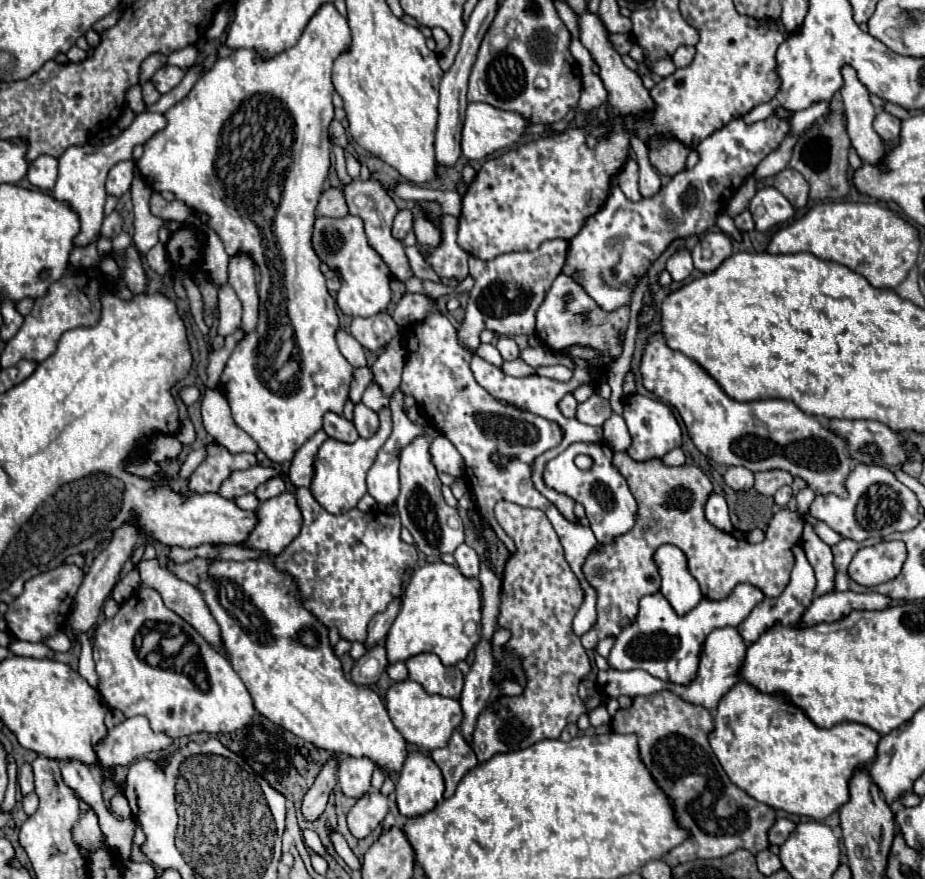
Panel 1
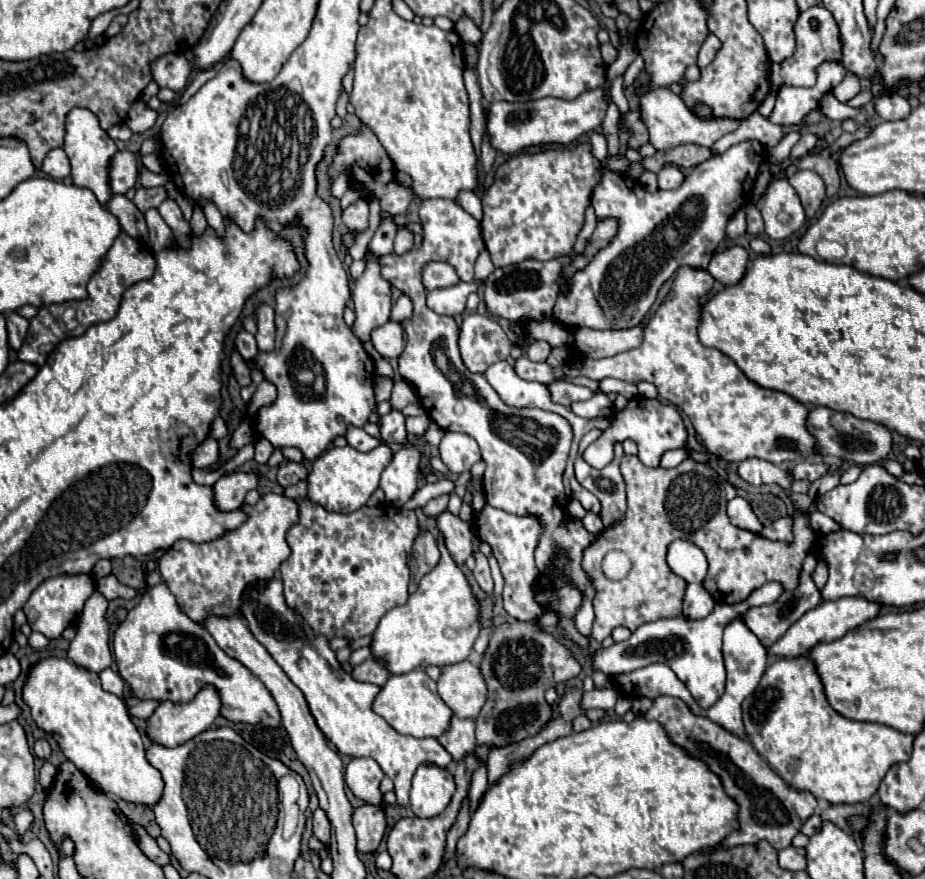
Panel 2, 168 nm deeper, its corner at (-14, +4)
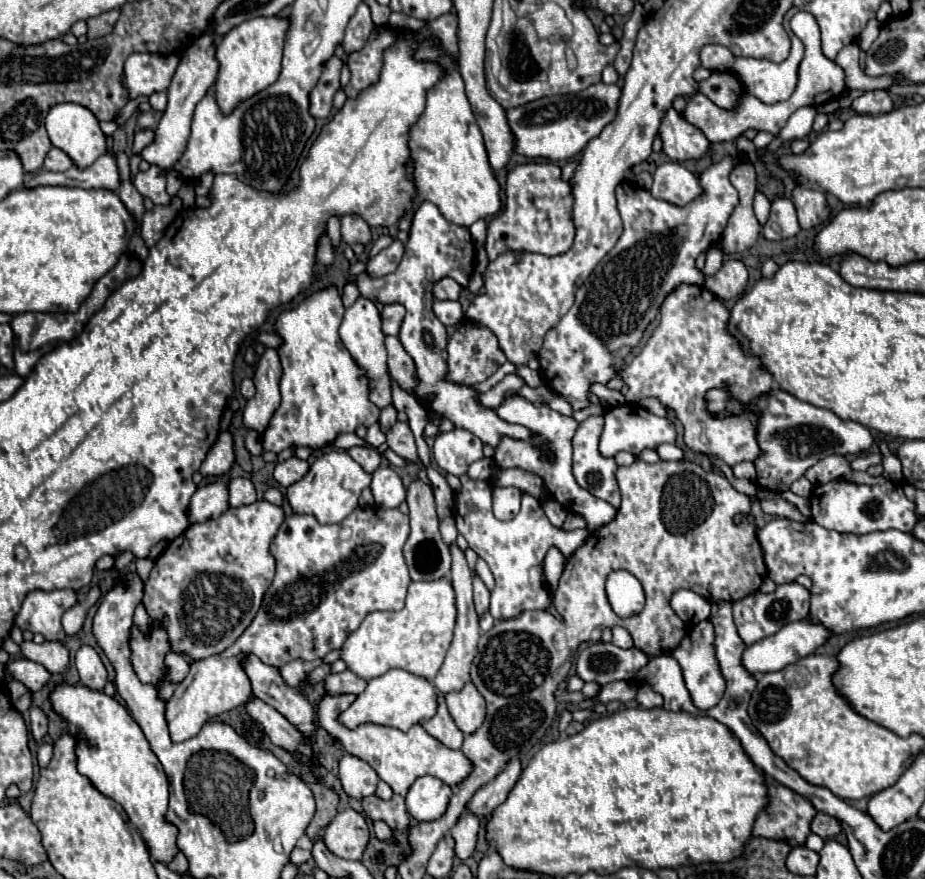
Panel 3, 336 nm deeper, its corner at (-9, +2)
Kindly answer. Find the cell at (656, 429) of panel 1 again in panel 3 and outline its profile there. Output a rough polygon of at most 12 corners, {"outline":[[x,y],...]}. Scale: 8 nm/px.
{"outline":[[640,405],[604,413],[600,453],[640,455],[676,441],[668,417]]}

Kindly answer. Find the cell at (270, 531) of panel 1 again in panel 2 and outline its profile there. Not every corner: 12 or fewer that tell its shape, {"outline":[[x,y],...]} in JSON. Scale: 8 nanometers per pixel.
{"outline":[[295,501],[243,505],[239,529],[181,539],[161,579],[197,623],[239,615],[243,589],[291,555]]}

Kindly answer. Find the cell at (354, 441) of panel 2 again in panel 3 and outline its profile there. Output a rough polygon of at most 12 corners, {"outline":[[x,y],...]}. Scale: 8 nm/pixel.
{"outline":[[352,447],[348,455],[366,471],[374,473],[380,453],[372,447]]}

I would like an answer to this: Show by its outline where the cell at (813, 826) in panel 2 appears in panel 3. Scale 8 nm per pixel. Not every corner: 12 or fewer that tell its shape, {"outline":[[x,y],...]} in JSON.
{"outline":[[822,813],[812,821],[812,833],[822,839],[836,837],[842,827],[838,819]]}

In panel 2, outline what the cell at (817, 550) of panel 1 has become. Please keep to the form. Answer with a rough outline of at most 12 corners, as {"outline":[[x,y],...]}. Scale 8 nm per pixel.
{"outline":[[819,559],[813,581],[819,589],[827,583],[827,563]]}

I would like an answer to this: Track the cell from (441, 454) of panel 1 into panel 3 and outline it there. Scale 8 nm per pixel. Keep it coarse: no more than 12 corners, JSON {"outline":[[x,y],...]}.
{"outline":[[466,429],[440,433],[434,459],[464,475],[482,459],[482,441]]}

